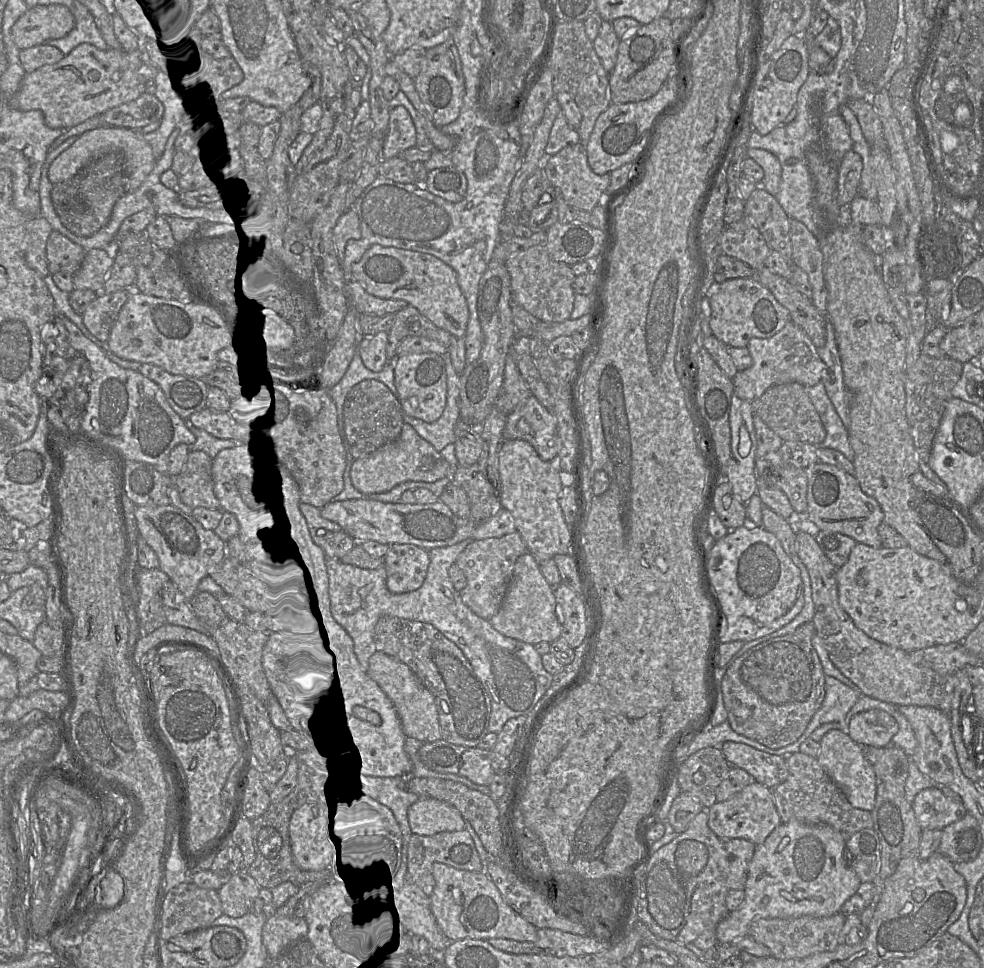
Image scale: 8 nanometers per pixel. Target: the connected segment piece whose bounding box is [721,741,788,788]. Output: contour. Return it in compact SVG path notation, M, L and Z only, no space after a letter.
M726 741L721 750L731 766L747 771L753 780L775 788L788 776L788 763L784 756L769 754L747 744Z

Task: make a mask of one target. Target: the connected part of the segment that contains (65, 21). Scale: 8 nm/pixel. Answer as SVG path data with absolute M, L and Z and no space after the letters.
M61 4L28 8L11 29L14 43L22 50L49 43L68 34L75 25L71 11Z

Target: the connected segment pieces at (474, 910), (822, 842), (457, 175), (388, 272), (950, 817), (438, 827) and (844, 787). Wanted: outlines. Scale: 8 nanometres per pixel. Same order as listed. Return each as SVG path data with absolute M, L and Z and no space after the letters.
M434 862L431 872L435 886L429 896L430 909L439 928L450 941L464 938L476 940L503 938L518 942L536 940L538 929L504 901L485 871L459 870Z
M789 820L778 825L761 844L755 845L753 858L748 868L748 877L744 888L745 898L740 906L730 911L716 927L718 943L730 943L733 940L748 936L749 926L754 919L759 918L793 918L799 916L827 917L841 912L843 904L856 893L862 883L853 869L848 865L845 857L846 840L842 834L827 824L805 824L797 820Z
M452 165L428 171L425 186L434 195L450 202L459 202L466 195L467 179L463 172Z
M373 244L359 261L351 265L351 275L369 294L382 299L404 300L437 327L455 337L465 336L469 320L466 298L458 285L456 272L439 258L428 253Z
M939 787L921 790L911 804L923 830L943 830L968 813L962 801L947 797Z
M419 797L408 809L409 826L414 834L433 835L443 831L460 831L465 819L449 803L430 797Z
M838 729L828 731L821 739L818 761L828 776L843 791L848 801L855 807L871 812L876 800L876 775L867 760L864 748Z

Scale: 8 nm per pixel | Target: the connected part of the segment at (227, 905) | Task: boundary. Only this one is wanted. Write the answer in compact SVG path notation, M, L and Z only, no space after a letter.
M247 870L229 874L218 890L223 913L238 918L251 912L260 889L257 881Z

